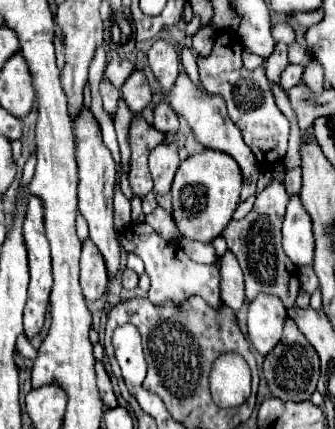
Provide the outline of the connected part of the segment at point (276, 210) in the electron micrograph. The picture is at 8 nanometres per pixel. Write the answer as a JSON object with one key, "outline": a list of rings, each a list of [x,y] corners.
{"outline":[[[279,180],[269,182],[269,186],[257,194],[253,210],[245,218],[229,222],[229,226],[223,230],[223,238],[227,240],[229,250],[237,256],[239,266],[245,274],[245,296],[253,300],[261,292],[275,294],[281,298],[283,306],[289,310],[295,306],[295,298],[299,294],[295,292],[297,290],[295,286],[299,282],[297,278],[293,278],[297,268],[291,264],[291,260],[285,256],[281,248],[281,224],[283,224],[287,200],[289,196],[285,192],[283,182]]]}

